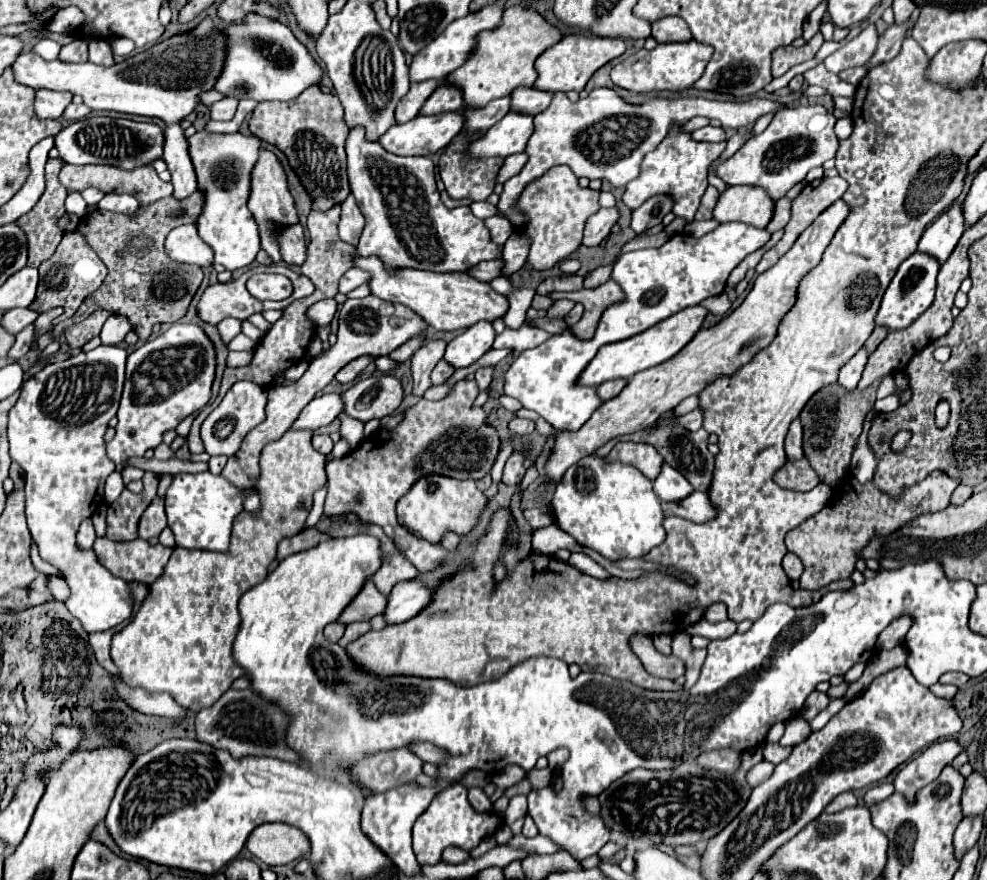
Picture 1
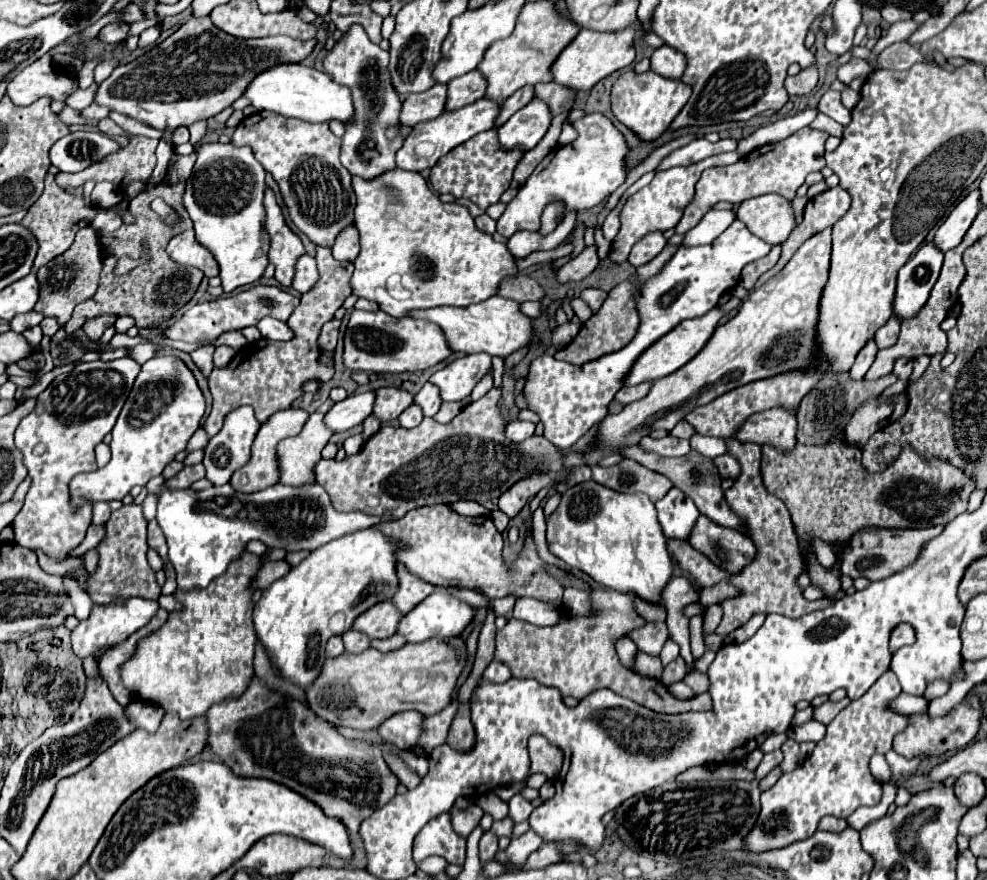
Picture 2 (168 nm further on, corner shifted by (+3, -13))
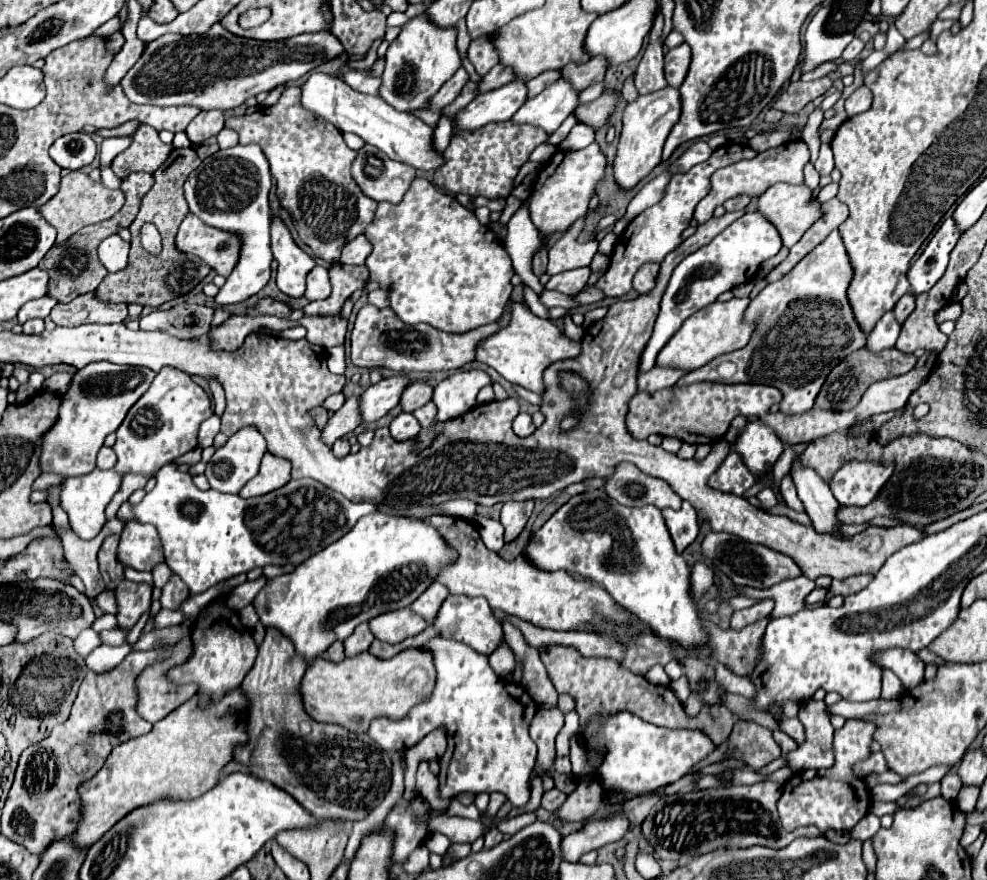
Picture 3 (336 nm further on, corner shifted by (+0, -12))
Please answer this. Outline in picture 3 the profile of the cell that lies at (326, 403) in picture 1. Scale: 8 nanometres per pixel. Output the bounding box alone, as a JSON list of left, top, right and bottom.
[360,375,410,421]

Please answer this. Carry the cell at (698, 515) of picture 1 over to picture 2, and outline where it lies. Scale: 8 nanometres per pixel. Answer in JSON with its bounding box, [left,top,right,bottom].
[689,516,755,572]

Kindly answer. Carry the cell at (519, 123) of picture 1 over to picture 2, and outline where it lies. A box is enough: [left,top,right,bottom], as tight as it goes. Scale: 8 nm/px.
[497,100,551,150]

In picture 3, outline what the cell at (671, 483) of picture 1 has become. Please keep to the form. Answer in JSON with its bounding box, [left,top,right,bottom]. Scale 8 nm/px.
[662,501,698,553]

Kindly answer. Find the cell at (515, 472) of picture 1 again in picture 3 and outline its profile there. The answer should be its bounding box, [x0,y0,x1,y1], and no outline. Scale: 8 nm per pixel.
[500,499,534,543]

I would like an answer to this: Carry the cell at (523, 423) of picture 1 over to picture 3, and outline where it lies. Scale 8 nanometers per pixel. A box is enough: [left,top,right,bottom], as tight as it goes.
[512,413,536,437]

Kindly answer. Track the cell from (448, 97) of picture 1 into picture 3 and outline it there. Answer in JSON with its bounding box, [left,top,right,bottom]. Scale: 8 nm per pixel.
[478,63,514,93]

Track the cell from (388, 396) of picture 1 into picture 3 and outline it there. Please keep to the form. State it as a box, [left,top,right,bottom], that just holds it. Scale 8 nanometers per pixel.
[400,383,434,413]

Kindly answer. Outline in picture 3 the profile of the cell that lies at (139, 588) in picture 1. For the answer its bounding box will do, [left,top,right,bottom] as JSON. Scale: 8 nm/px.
[136,639,198,723]

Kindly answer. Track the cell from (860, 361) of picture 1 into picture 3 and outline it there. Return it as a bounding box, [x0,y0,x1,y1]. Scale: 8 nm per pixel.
[866,311,900,353]

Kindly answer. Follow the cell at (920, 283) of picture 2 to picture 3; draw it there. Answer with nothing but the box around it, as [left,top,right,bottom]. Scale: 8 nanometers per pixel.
[908,217,962,295]

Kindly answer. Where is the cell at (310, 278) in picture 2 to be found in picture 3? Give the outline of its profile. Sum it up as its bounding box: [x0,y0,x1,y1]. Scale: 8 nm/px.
[306,265,330,301]

